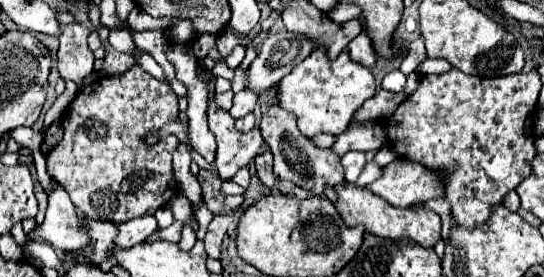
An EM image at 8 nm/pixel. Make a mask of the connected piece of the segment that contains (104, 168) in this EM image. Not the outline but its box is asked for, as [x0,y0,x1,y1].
[46,65,180,225]

